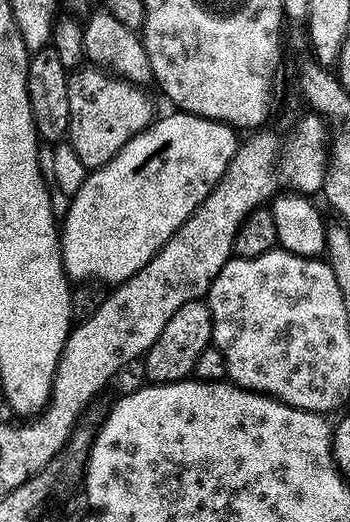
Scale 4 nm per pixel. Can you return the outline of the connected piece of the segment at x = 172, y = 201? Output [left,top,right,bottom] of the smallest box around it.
[59,110,237,286]

